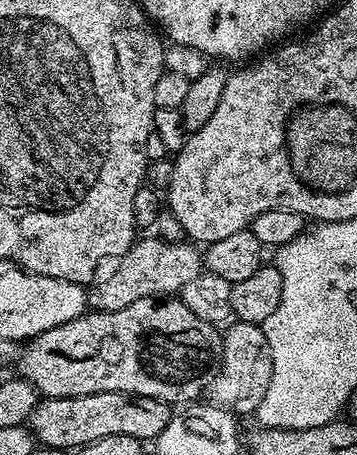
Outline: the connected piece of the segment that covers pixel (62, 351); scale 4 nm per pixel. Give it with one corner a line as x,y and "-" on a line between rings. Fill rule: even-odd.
163,296
160,298
145,298
144,300
136,300
136,304
128,304
128,308
87,312
79,316
76,320
68,320
68,324
62,324
56,328
48,328
48,332
40,332
40,336
29,339
21,347
20,357
16,362
17,366
17,373
20,377
26,382
31,382
34,389
38,391
42,398
79,398
80,396
88,396
96,392
124,392
125,394
135,394
136,396
159,398
161,402
171,404
177,404
177,402
186,404
191,400
201,399
198,397
205,390
207,393
211,389
215,376
222,369
222,334
219,327
200,320
200,316
196,316
196,312
192,312
192,308
188,308
182,303
181,297

